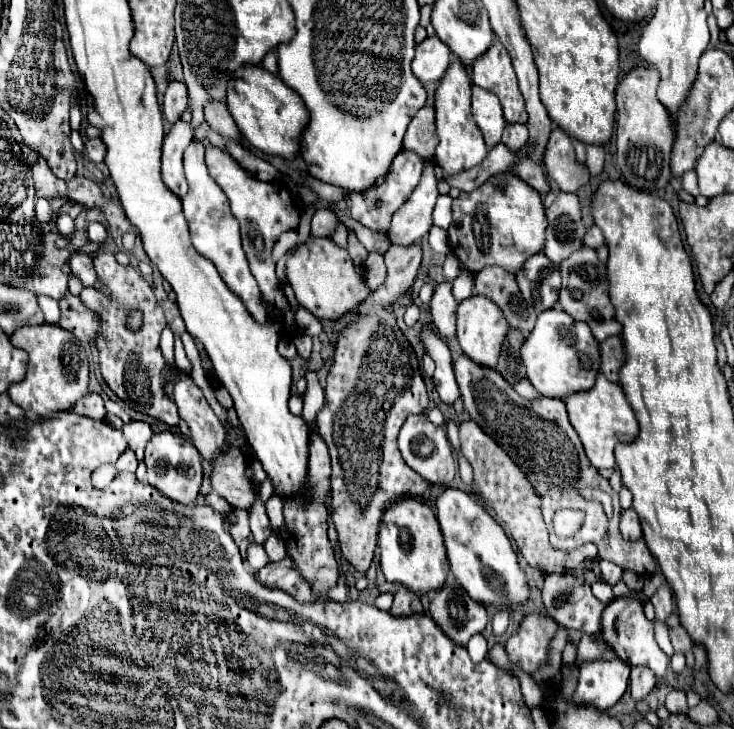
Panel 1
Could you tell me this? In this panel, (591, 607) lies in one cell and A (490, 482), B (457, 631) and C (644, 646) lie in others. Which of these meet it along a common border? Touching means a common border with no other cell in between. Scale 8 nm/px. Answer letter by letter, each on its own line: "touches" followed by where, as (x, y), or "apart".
A: touches (555, 573)
B: apart
C: touches (601, 618)

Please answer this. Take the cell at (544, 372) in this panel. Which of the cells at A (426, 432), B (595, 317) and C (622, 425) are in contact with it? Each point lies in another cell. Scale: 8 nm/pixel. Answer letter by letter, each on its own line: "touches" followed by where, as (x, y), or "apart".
A: apart
B: touches (579, 321)
C: touches (583, 390)

